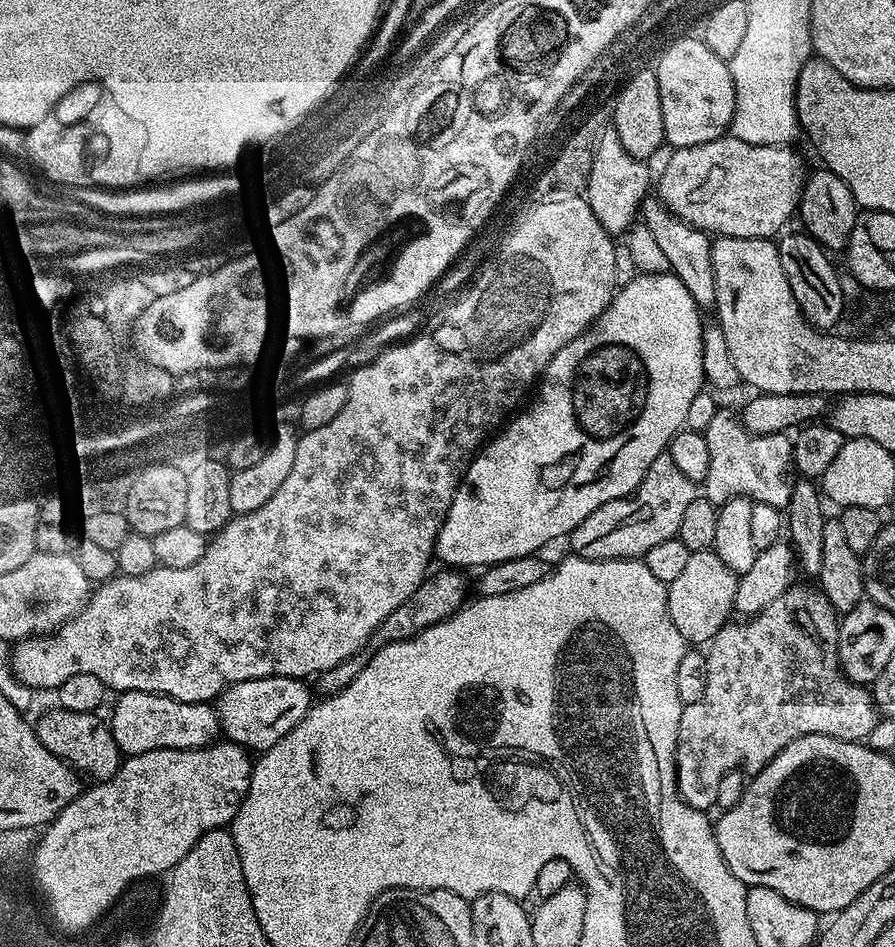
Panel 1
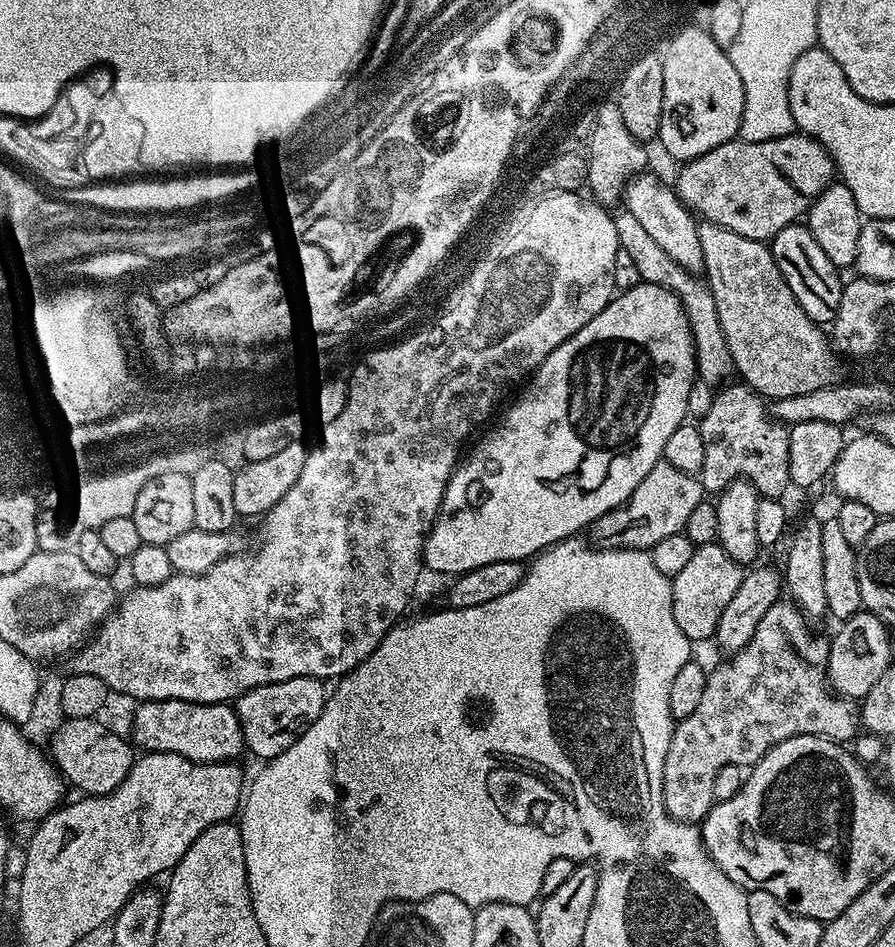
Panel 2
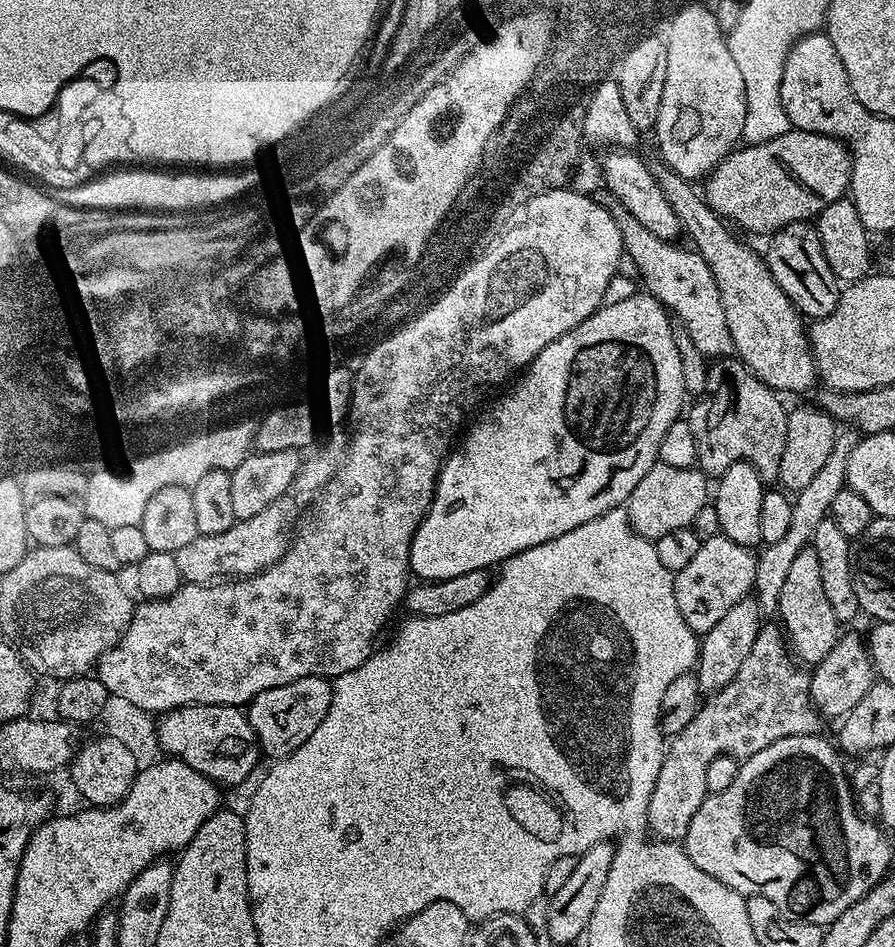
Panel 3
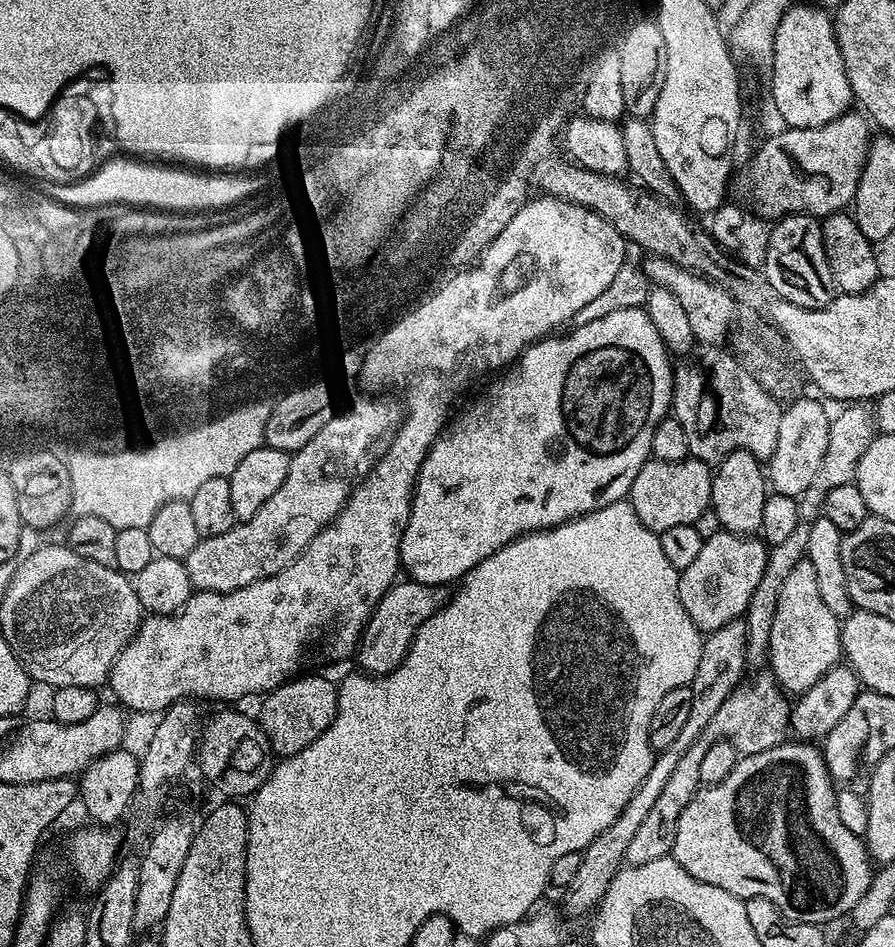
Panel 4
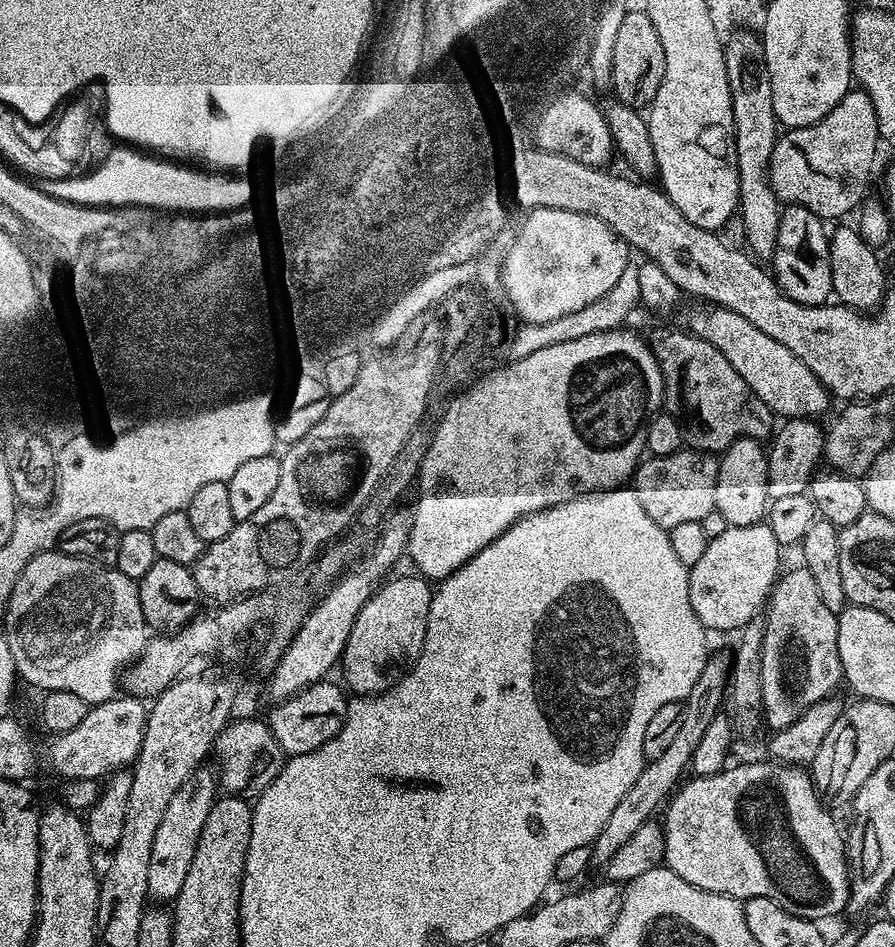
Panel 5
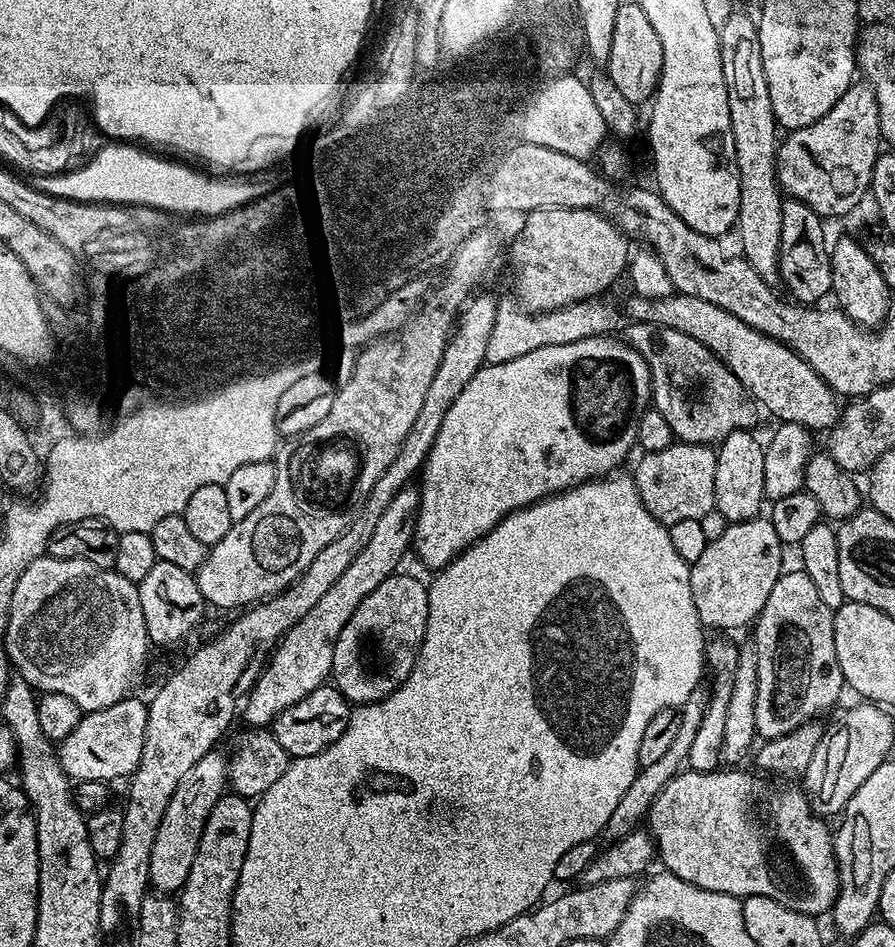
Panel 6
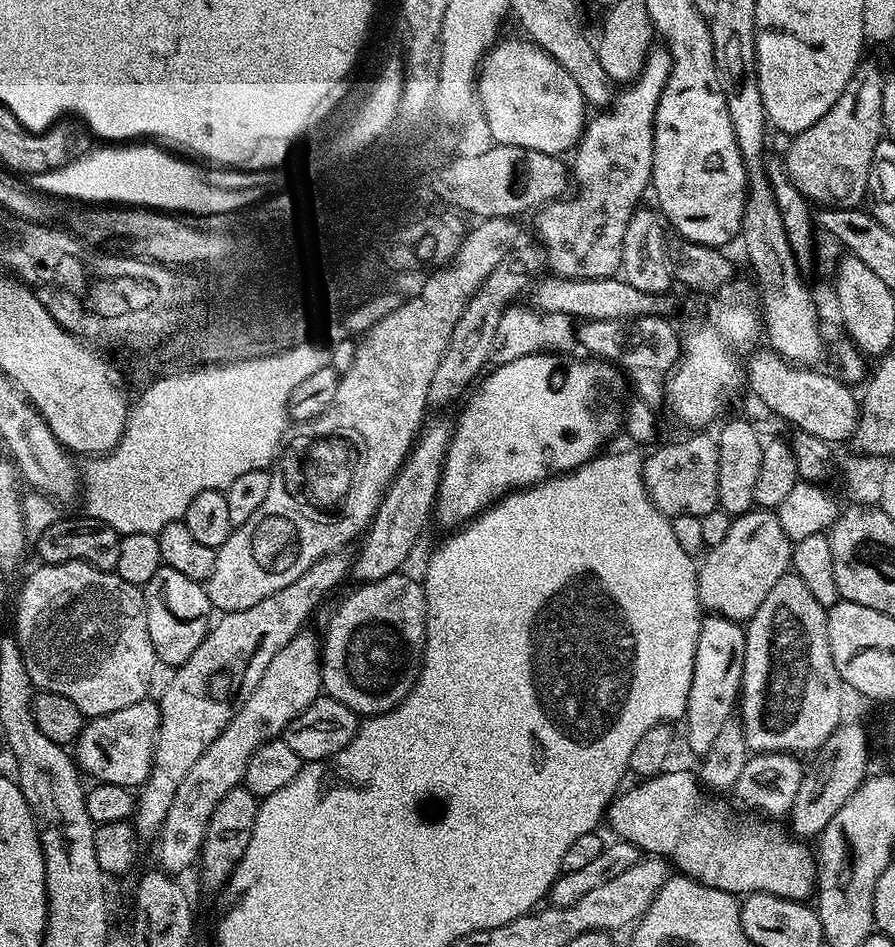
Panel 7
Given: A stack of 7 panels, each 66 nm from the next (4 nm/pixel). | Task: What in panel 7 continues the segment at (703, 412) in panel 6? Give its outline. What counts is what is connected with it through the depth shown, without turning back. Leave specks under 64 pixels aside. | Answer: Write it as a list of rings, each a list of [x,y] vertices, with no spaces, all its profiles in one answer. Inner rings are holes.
[[[640,316],[637,320],[586,320],[575,329],[575,339],[585,353],[609,361],[626,373],[627,379],[636,386],[635,395],[641,400],[651,401],[665,391],[666,381],[675,365],[680,363],[682,340],[672,329],[671,319],[662,316]]]

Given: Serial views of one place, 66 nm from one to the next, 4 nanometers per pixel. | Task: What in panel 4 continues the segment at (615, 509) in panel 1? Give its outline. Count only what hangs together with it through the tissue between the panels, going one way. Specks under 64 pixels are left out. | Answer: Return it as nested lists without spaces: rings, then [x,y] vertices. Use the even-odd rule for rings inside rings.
[[[650,458],[634,478],[630,502],[642,523],[657,534],[674,526],[695,524],[712,503],[712,474],[713,469],[701,460],[662,462]]]

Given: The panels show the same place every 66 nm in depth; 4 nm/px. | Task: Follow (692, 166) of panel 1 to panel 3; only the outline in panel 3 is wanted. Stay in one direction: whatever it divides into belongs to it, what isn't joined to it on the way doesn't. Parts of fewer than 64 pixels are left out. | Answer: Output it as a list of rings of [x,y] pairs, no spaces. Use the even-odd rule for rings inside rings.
[[[789,130],[778,138],[763,140],[760,144],[745,143],[729,152],[724,161],[708,173],[702,195],[713,212],[729,225],[748,232],[771,234],[788,224],[808,222],[819,216],[830,202],[845,199],[851,183],[852,157],[844,141],[817,132]]]

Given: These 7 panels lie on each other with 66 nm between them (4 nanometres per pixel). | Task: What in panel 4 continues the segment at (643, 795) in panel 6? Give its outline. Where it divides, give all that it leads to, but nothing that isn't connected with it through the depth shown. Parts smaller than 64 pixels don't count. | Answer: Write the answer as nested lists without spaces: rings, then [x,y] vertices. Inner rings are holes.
[[[743,619],[731,620],[729,624],[722,626],[716,632],[707,633],[702,646],[702,658],[698,658],[698,670],[690,685],[692,689],[690,715],[682,725],[678,738],[674,742],[670,742],[670,746],[663,748],[659,755],[653,759],[650,774],[646,774],[642,778],[638,790],[632,792],[624,807],[620,809],[618,818],[614,818],[614,822],[610,822],[610,826],[606,826],[606,830],[602,830],[602,834],[598,834],[598,838],[590,841],[580,853],[582,862],[578,865],[578,871],[575,872],[574,879],[562,892],[562,896],[564,896],[562,912],[565,917],[573,918],[572,916],[580,916],[583,912],[588,911],[591,913],[603,900],[604,895],[608,892],[610,882],[624,864],[624,855],[630,847],[634,834],[638,834],[646,814],[650,814],[650,809],[662,794],[670,774],[674,774],[674,766],[678,766],[682,754],[686,754],[686,750],[690,750],[690,746],[694,746],[694,742],[704,735],[710,718],[714,718],[714,714],[718,714],[722,702],[726,702],[726,698],[730,698],[730,694],[745,679],[744,668],[746,669],[748,664],[748,655],[746,654],[747,630],[744,623]]]

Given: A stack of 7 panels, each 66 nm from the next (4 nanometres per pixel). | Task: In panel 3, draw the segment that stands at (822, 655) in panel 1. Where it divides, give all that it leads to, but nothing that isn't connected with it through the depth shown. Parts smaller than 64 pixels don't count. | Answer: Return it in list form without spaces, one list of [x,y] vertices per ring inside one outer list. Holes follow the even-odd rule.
[[[776,622],[765,623],[758,638],[754,638],[754,646],[750,649],[746,662],[742,662],[738,674],[734,674],[734,678],[730,678],[730,682],[726,682],[722,690],[711,693],[701,703],[698,714],[690,722],[690,726],[686,726],[686,730],[671,737],[664,761],[658,770],[658,782],[654,782],[654,794],[650,794],[647,831],[653,837],[673,842],[683,841],[694,814],[698,814],[698,806],[702,806],[702,802],[710,794],[706,786],[706,770],[710,767],[710,762],[714,762],[714,758],[734,756],[743,762],[758,754],[758,750],[766,750],[766,746],[778,742],[778,738],[810,736],[821,731],[822,717],[812,707],[812,699],[808,693],[810,676],[803,670],[805,671],[789,649],[781,625]]]

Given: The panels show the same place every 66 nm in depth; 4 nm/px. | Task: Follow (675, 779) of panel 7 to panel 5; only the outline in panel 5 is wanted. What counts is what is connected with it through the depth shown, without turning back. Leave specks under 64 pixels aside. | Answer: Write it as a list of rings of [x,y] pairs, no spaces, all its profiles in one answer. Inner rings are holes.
[[[772,758],[756,760],[753,764],[740,764],[737,768],[733,766],[725,767],[723,772],[713,776],[692,776],[685,779],[677,787],[674,795],[667,801],[666,811],[663,813],[662,827],[664,829],[664,864],[678,878],[690,882],[690,886],[698,886],[707,892],[717,892],[723,896],[732,896],[738,901],[749,900],[757,896],[758,898],[771,898],[778,902],[790,914],[801,916],[807,920],[824,922],[827,916],[836,916],[842,913],[848,906],[848,893],[850,891],[850,864],[846,859],[846,840],[836,829],[836,820],[827,812],[825,801],[821,793],[812,782],[811,775],[803,767],[777,762]]]

